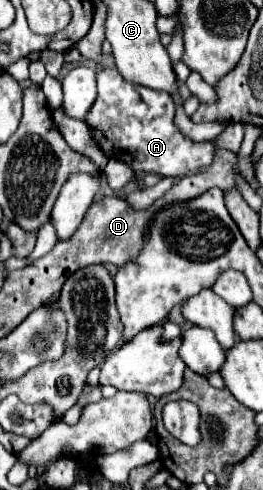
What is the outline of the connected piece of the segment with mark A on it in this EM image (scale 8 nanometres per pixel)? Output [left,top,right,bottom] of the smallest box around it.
[85,67,243,177]

